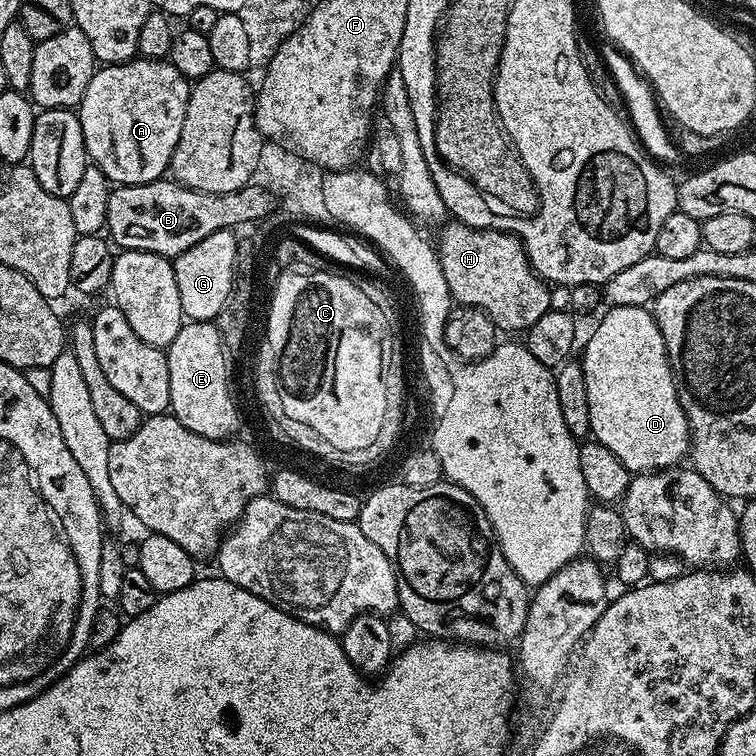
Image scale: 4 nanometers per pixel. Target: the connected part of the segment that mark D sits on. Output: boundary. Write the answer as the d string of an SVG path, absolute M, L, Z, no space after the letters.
M622 306L621 308L608 308L605 316L601 318L600 325L592 332L592 337L588 340L588 345L584 348L582 363L586 376L586 402L590 402L590 426L594 440L610 450L622 466L628 468L632 474L642 472L663 472L669 468L675 468L681 463L680 460L689 455L690 437L688 435L688 423L686 414L678 402L676 393L676 379L672 376L672 367L666 354L666 342L662 342L662 330L658 330L656 320L652 317L651 311L647 307L635 308L634 306Z

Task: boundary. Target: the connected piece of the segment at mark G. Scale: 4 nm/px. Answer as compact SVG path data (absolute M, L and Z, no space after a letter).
M232 230L215 232L210 238L202 238L190 250L174 260L174 278L178 278L178 294L182 298L182 310L189 321L215 321L216 315L226 306L237 283L236 247L237 233Z

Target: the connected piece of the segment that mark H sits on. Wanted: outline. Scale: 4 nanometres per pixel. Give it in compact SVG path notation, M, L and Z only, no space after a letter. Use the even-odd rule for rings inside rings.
M449 219L440 230L438 255L442 274L446 274L449 294L457 305L484 311L501 333L523 333L550 311L549 285L532 271L523 244L512 233L471 228L454 219Z

